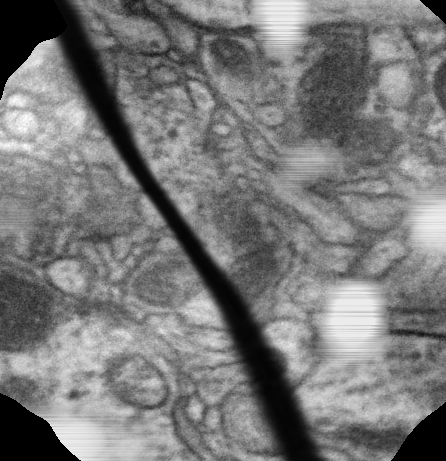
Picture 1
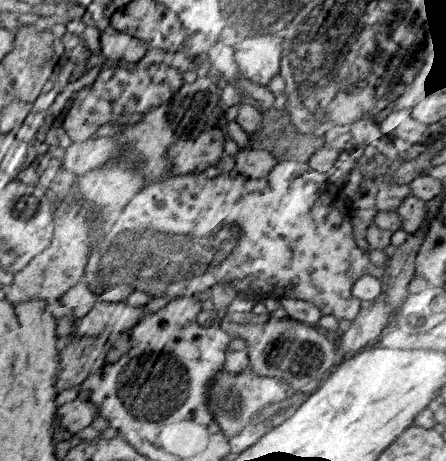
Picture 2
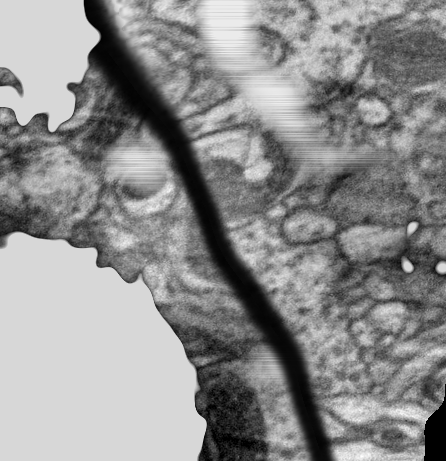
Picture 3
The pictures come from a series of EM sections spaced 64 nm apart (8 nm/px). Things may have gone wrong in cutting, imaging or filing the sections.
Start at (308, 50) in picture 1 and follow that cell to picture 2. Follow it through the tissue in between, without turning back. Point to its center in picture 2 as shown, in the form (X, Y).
(234, 400)

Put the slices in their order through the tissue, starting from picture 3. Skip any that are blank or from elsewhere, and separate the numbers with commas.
3, 1, 2

